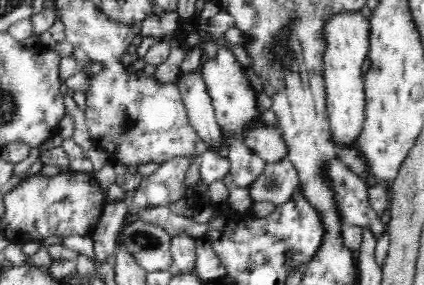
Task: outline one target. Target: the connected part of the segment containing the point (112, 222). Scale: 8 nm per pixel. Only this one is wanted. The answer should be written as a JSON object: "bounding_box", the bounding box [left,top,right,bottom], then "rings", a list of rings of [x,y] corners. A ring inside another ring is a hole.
{"bounding_box":[90,199,129,262],"rings":[[[120,199],[118,203],[106,204],[96,227],[90,233],[93,239],[96,262],[106,262],[115,251],[117,236],[129,209],[129,200]]]}

